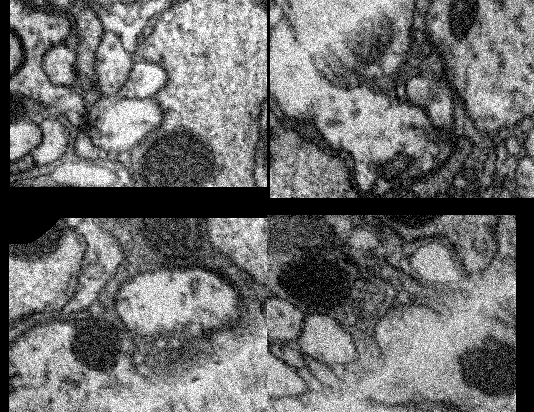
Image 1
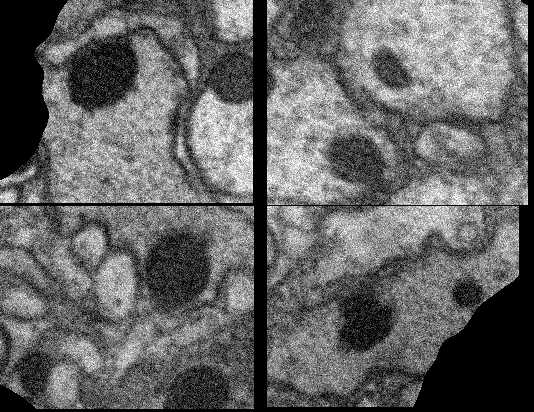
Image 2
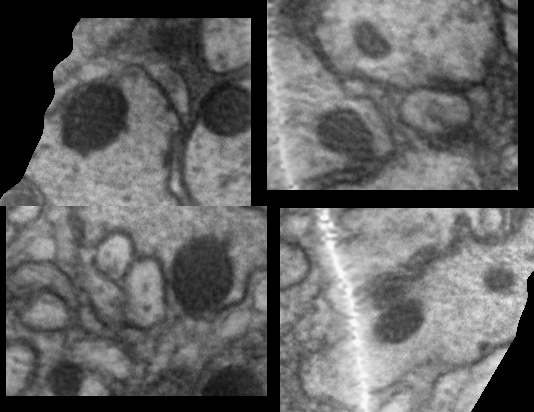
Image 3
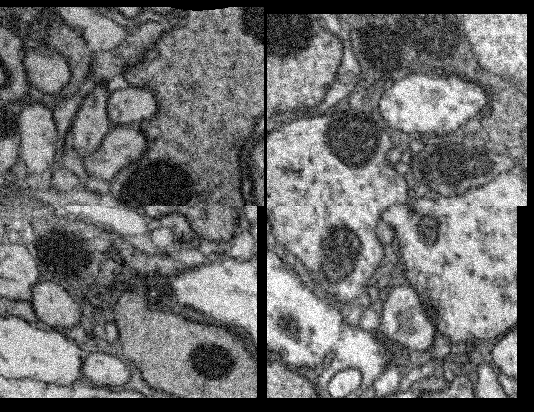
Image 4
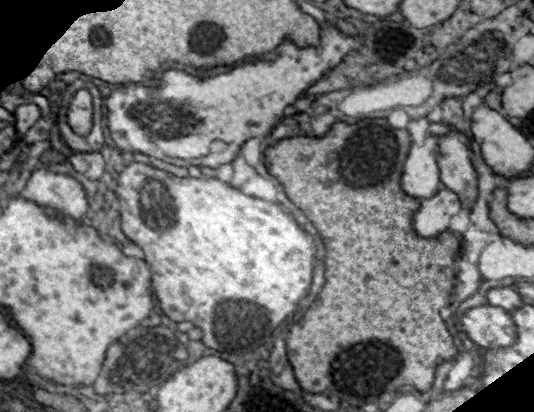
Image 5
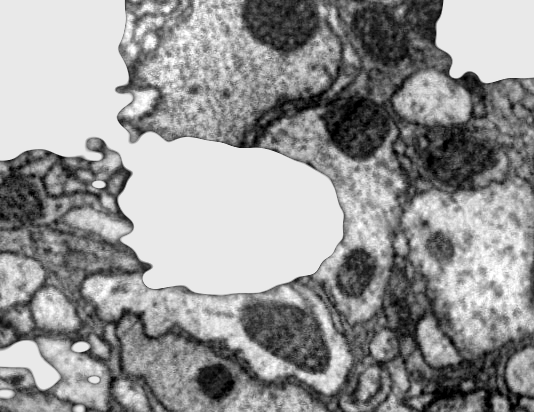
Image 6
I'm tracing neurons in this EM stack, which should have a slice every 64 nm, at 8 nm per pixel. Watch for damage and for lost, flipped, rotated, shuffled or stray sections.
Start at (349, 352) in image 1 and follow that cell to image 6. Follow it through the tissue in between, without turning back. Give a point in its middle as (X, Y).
(53, 313)

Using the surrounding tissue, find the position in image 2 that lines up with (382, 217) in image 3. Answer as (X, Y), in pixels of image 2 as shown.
(355, 226)

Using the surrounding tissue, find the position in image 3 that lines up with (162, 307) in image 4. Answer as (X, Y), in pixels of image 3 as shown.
(333, 356)

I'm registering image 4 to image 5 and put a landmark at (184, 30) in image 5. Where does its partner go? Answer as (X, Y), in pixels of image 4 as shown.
(222, 384)

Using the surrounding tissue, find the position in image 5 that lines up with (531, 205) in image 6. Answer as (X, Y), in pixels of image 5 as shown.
(53, 361)

